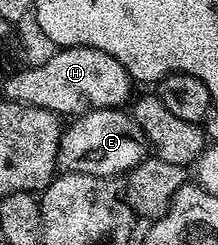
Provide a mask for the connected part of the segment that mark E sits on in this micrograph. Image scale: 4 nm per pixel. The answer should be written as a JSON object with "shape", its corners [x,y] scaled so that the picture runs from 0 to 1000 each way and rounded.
{"shape":[[[560,441],[450,445],[349,478],[294,522],[271,588],[275,694],[385,706],[431,722],[523,727],[528,706],[578,710],[679,637],[683,596],[647,518],[606,486],[596,457]]]}

